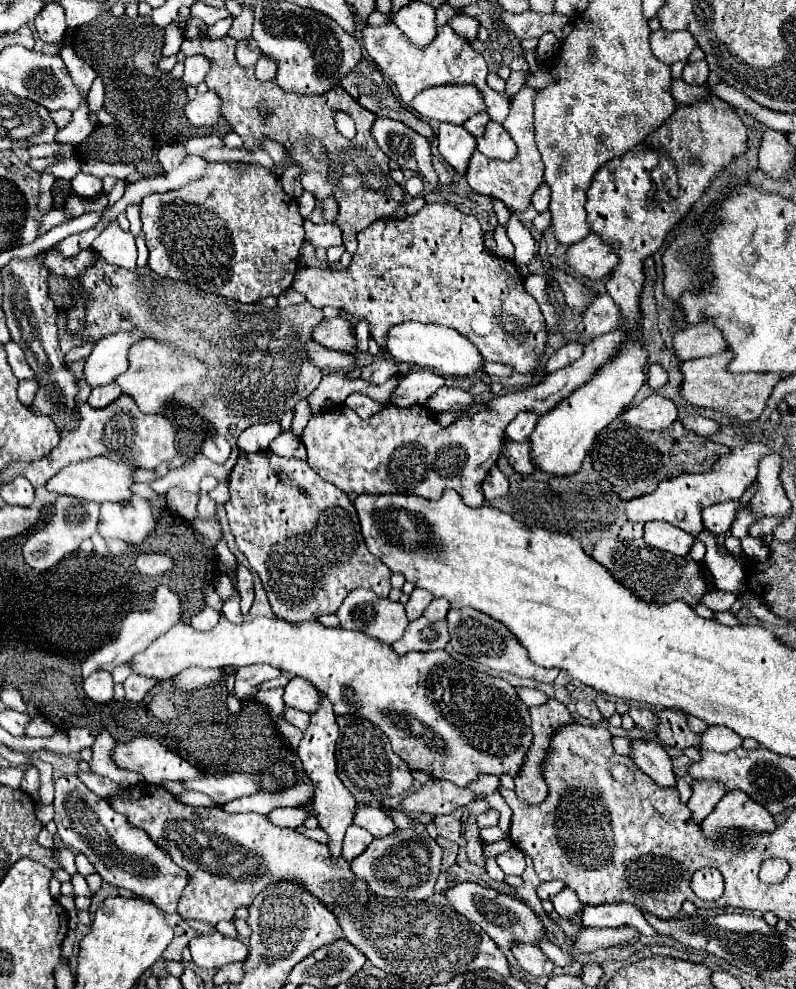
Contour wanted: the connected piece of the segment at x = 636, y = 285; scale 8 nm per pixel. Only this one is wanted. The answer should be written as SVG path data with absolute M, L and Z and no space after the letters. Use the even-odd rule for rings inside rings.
M712 96L706 102L696 102L692 106L678 106L674 116L668 118L668 122L664 122L664 126L654 130L644 142L640 142L636 148L632 148L624 156L612 158L610 162L606 162L596 172L594 182L588 188L588 202L586 202L588 224L590 224L592 232L596 232L604 238L604 242L620 244L620 248L618 248L620 264L610 274L610 280L606 282L606 290L616 300L622 314L626 316L626 322L620 328L626 330L628 334L632 332L634 322L640 314L638 294L642 292L642 282L644 282L642 260L652 256L664 244L668 232L690 212L694 202L700 200L704 190L710 186L712 178L718 176L726 166L732 164L732 160L742 156L746 150L748 150L748 132L746 132L746 126L742 124L740 116L724 100ZM638 182L650 182L650 186L654 184L654 188L656 188L654 200L640 200L640 198L646 198L646 194L642 194L642 192L638 194Z

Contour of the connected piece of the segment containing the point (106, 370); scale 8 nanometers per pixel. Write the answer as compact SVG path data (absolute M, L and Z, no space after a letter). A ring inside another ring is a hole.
M136 328L112 332L104 336L100 342L96 342L84 366L84 378L88 380L88 384L96 388L114 382L116 376L128 370L128 350L136 342L142 342L146 338L146 332L142 328Z

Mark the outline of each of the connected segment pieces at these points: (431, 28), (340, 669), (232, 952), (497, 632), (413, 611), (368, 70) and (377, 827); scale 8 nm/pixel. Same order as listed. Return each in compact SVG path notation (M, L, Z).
M422 2L406 4L394 16L394 24L406 34L412 44L420 48L426 48L438 34L436 12L432 10L432 6L424 6Z
M221 613L218 626L210 632L198 632L194 630L192 626L186 626L186 624L176 624L172 626L166 634L158 636L144 652L136 654L132 658L132 668L136 674L142 674L142 676L152 676L152 678L172 678L176 676L178 672L186 670L186 668L192 668L192 666L200 666L200 668L232 668L232 670L238 670L240 666L250 666L250 664L270 664L278 670L282 670L284 674L288 676L302 676L302 678L308 678L322 694L326 694L330 698L330 702L334 704L334 712L336 714L360 714L362 718L368 718L372 724L380 726L380 730L390 738L392 742L392 748L394 752L404 758L408 762L408 766L412 770L424 770L428 772L432 778L444 778L444 780L452 780L454 784L458 786L466 786L470 780L474 780L478 774L512 774L516 776L520 772L520 764L524 762L524 756L528 752L528 748L532 746L532 730L530 730L530 714L528 714L528 706L524 706L516 694L516 688L502 680L502 678L492 678L480 670L474 670L466 664L460 664L458 660L454 660L446 650L436 650L436 652L408 652L404 656L398 656L390 644L386 642L380 642L378 638L370 638L362 632L354 632L354 630L346 630L346 628L326 628L322 626L318 620L312 620L312 622L300 622L300 624L294 624L294 622L286 622L286 620L280 620L280 618L254 618L250 622L244 622L240 626L232 624L226 620L226 616Z
M218 932L190 940L190 954L196 966L218 970L226 964L246 960L248 948L238 938L226 938Z
M450 608L448 612L448 630L450 630L450 644L456 652L470 656L472 660L476 660L478 664L484 664L492 670L498 672L508 672L508 674L516 674L520 678L534 678L536 682L554 682L558 672L556 668L540 668L536 666L530 658L528 658L528 650L524 646L520 646L518 638L498 620L474 610L474 608Z
M416 588L406 604L406 614L408 614L408 620L416 620L424 614L426 606L434 600L434 596L428 592L428 590L422 590L422 588Z
M362 58L358 62L356 70L352 70L352 74L348 74L348 78L344 78L344 82L340 82L340 86L360 106L370 110L372 114L386 116L386 118L392 118L392 120L400 120L406 126L410 126L412 130L416 130L418 134L422 134L424 138L428 138L430 142L434 140L432 126L428 122L416 118L404 106L400 106L400 102L394 98L388 82L378 72L374 62L368 62L368 60Z
M356 806L352 824L366 828L370 834L374 834L374 838L382 838L398 830L380 808L372 808L372 806Z

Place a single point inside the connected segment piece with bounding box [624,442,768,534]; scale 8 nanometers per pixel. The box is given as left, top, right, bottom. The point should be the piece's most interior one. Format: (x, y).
(679, 501)

